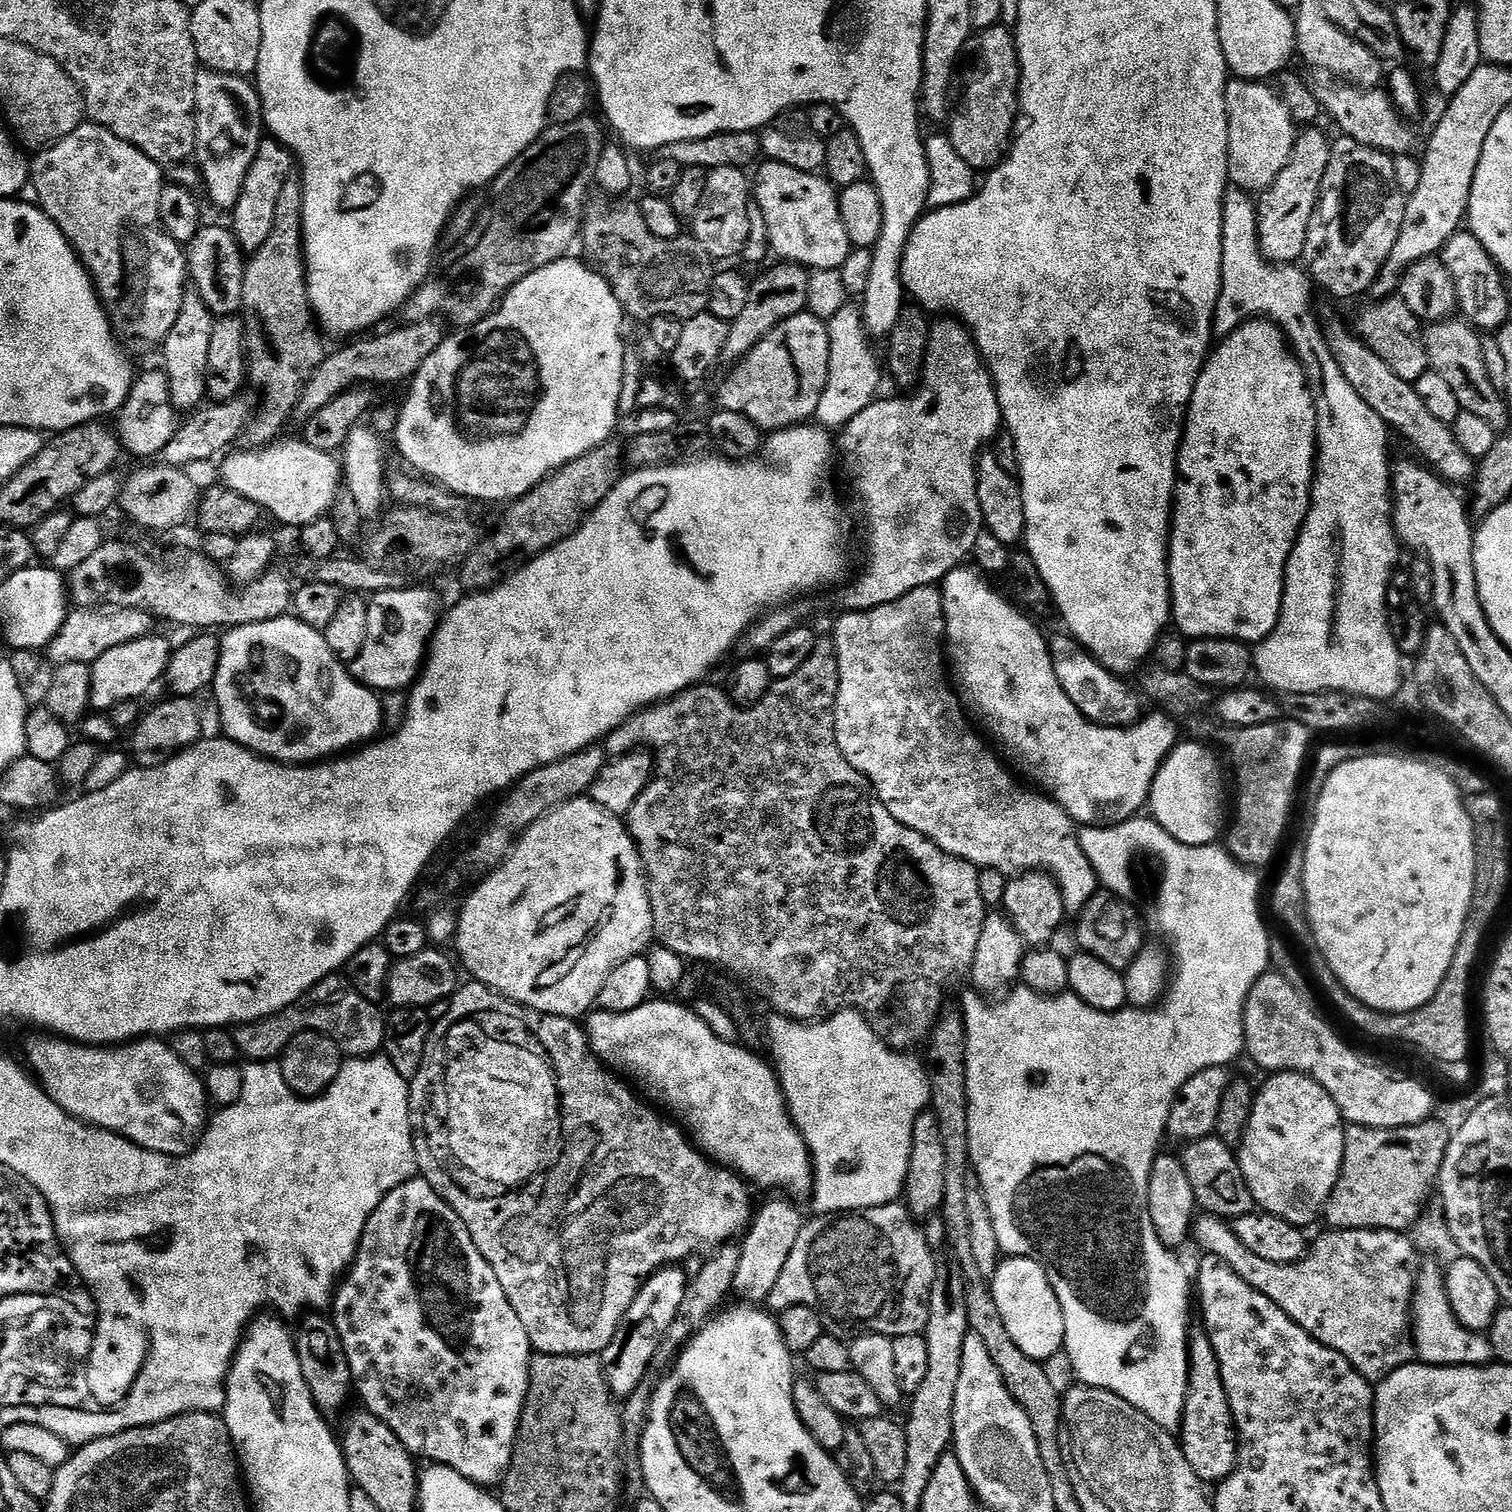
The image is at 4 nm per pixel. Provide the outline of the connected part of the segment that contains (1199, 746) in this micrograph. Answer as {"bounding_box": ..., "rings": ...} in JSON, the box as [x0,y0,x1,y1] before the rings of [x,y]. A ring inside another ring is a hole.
{"bounding_box":[1150,742,1226,846],"rings":[[[1200,742],[1192,743],[1196,744],[1177,743],[1164,759],[1152,783],[1150,816],[1171,836],[1178,838],[1178,842],[1186,846],[1206,846],[1217,843],[1222,836],[1222,825],[1226,820],[1223,808],[1224,776],[1220,773],[1215,754],[1208,746]]]}

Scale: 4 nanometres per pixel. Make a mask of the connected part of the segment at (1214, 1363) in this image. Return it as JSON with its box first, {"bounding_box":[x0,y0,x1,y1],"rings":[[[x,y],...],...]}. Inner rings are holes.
{"bounding_box":[1178,1327,1236,1486],"rings":[[[1203,1327],[1191,1329],[1188,1337],[1188,1389],[1184,1403],[1184,1417],[1178,1429],[1178,1443],[1186,1462],[1190,1462],[1190,1470],[1194,1470],[1196,1477],[1205,1485],[1215,1486],[1225,1480],[1236,1465],[1236,1429],[1232,1423],[1230,1402],[1226,1398],[1226,1386],[1222,1382],[1222,1370],[1218,1362],[1218,1354],[1214,1354],[1214,1346],[1210,1342]]]}

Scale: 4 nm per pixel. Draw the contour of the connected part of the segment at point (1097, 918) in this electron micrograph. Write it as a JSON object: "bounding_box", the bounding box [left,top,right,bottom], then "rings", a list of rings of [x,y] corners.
{"bounding_box":[1075,894,1146,973],"rings":[[[1097,894],[1086,902],[1084,909],[1075,917],[1076,944],[1081,953],[1093,955],[1114,970],[1125,973],[1134,958],[1146,947],[1144,924],[1136,908],[1125,897]]]}

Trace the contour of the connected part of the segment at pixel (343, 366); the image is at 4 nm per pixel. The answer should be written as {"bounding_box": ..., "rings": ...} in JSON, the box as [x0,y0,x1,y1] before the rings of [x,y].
{"bounding_box":[295,318,446,422],"rings":[[[436,318],[419,320],[413,324],[404,322],[401,325],[401,328],[396,328],[393,332],[384,332],[381,336],[356,338],[345,343],[348,345],[338,349],[337,352],[329,351],[306,382],[300,400],[296,403],[295,419],[297,421],[300,419],[300,422],[308,421],[314,414],[318,414],[318,410],[322,410],[322,406],[328,406],[334,397],[341,396],[351,388],[411,381],[422,366],[422,362],[426,362],[426,358],[430,358],[430,354],[434,354],[434,350],[442,346],[446,328]]]}

